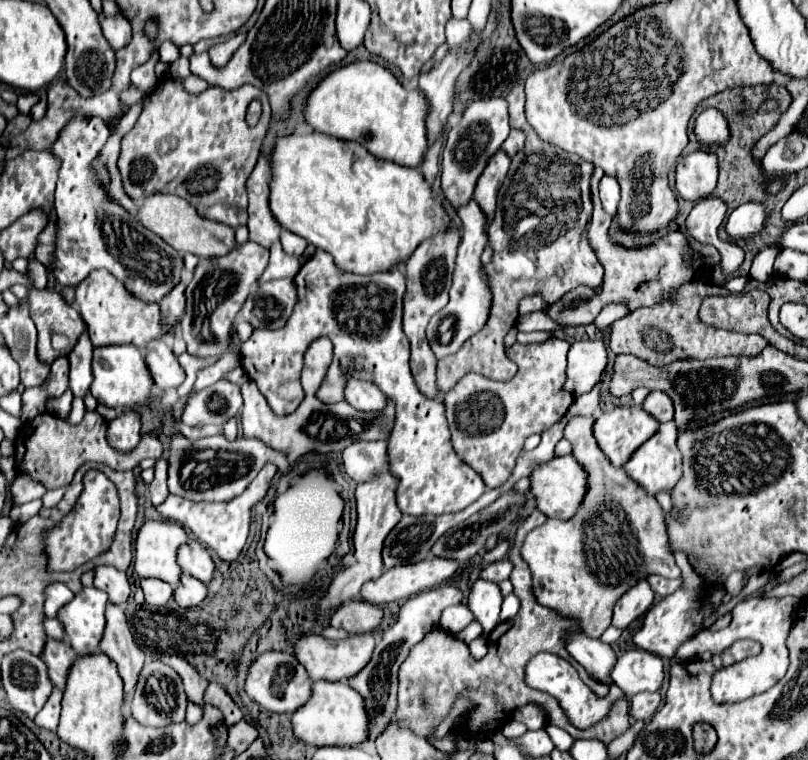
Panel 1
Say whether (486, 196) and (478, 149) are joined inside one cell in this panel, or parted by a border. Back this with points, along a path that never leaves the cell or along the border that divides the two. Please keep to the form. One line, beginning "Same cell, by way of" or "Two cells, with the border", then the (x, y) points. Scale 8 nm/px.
Two cells, with the border (473, 198), (479, 176), (486, 168), (490, 157), (495, 155), (501, 148)

